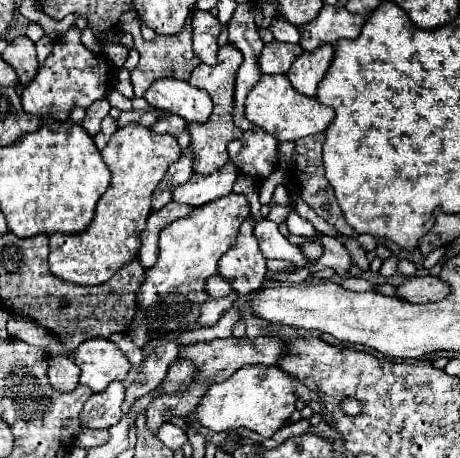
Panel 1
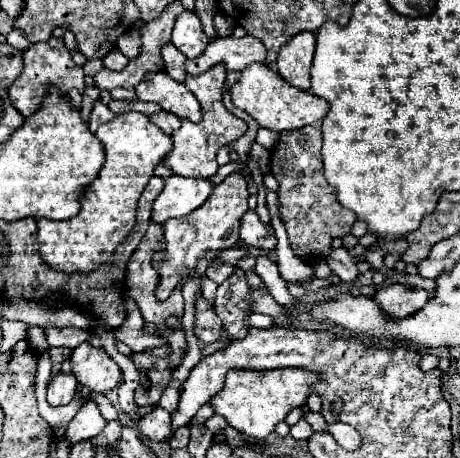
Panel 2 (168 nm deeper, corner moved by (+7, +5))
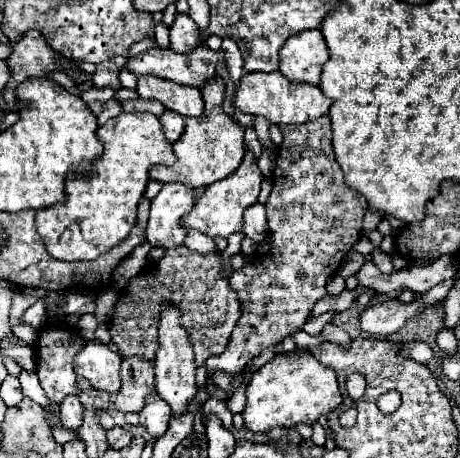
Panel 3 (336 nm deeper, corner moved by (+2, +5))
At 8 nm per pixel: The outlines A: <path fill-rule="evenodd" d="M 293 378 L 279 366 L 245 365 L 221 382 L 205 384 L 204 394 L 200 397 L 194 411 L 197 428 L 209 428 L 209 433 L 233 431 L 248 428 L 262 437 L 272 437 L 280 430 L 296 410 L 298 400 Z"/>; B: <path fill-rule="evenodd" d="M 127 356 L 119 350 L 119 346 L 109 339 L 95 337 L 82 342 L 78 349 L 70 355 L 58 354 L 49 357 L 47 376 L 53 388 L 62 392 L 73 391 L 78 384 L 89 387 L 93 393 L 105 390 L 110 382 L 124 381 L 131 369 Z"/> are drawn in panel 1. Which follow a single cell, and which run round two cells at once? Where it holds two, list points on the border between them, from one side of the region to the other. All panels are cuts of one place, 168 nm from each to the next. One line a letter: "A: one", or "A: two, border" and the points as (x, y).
A: one
B: two, border (71, 354), (71, 359), (79, 369), (79, 383)

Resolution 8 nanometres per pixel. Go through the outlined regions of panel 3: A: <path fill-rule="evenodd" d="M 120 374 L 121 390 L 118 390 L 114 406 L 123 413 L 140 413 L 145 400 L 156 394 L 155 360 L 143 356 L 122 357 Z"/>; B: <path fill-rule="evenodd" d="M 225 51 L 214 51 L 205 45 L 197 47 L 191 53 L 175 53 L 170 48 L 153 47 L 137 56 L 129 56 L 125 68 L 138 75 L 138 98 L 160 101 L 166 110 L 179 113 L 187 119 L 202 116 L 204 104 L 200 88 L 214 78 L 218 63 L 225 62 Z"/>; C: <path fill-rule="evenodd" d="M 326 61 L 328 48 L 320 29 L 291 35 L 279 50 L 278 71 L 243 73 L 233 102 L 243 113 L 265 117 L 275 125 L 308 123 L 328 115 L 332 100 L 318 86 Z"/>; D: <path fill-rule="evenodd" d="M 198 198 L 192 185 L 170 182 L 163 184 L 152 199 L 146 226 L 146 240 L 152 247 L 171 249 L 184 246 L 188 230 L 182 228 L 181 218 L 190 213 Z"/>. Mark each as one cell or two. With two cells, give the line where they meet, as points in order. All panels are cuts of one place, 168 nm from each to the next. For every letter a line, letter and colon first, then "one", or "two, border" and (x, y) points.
A: one
B: two, border (138, 76), (145, 74), (155, 75), (199, 88)
C: two, border (278, 71), (290, 80), (317, 85)
D: one

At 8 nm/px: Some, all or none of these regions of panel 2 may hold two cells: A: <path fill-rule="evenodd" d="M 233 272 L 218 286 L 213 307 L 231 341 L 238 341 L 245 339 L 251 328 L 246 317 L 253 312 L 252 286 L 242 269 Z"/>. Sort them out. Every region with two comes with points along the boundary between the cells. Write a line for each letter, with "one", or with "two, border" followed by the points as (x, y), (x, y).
A: one

